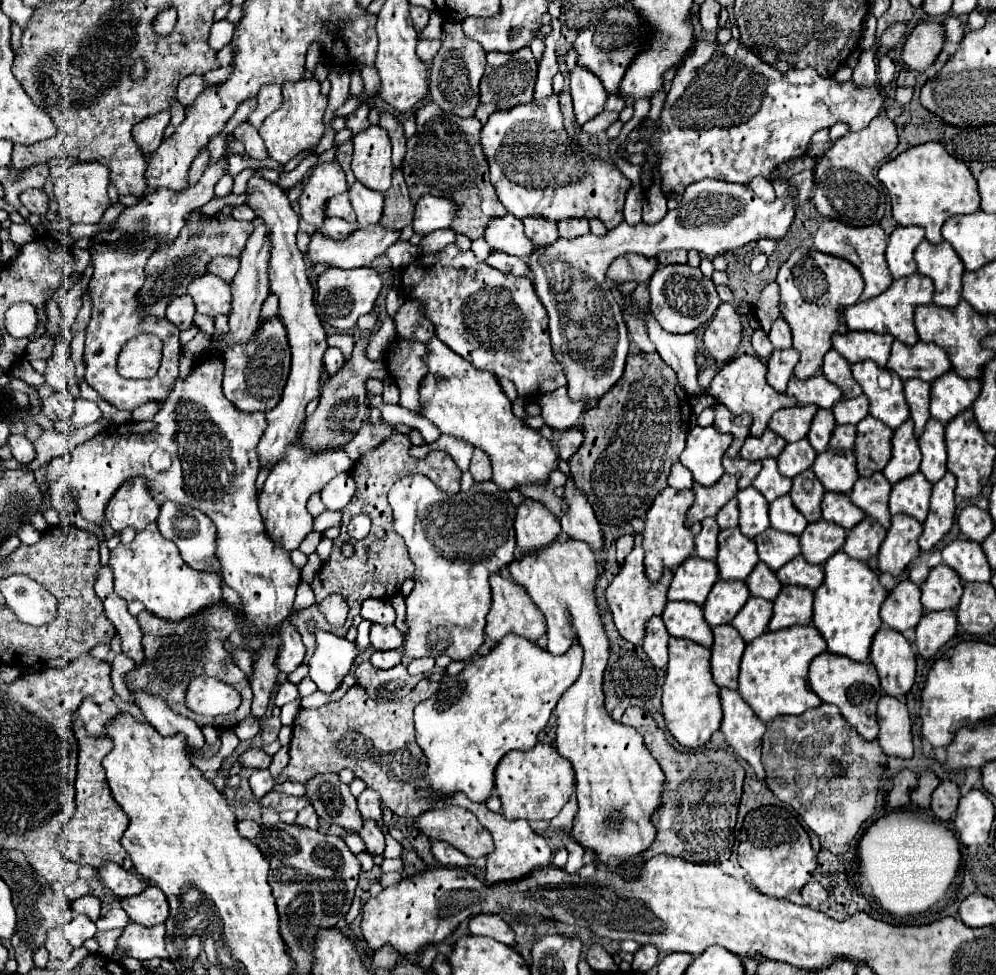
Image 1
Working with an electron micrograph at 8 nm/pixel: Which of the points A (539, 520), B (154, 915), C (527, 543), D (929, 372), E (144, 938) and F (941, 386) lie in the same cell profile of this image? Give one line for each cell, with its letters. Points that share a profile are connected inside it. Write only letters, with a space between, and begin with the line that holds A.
A C
B
D
E
F

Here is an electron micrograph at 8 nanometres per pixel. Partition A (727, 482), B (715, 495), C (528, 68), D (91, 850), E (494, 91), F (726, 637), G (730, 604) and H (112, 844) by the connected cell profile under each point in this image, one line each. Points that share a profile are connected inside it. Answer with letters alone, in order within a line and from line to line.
A B
C E
D H
F
G

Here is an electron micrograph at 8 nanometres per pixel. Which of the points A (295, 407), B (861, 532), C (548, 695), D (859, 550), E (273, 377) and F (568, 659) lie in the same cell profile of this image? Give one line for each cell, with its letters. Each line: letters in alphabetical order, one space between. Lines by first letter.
A
B D
C F
E

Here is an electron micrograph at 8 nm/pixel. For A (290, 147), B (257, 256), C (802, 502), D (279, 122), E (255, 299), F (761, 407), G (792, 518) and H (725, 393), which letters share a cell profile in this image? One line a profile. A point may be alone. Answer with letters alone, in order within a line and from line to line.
A D
B E
C
F H
G

